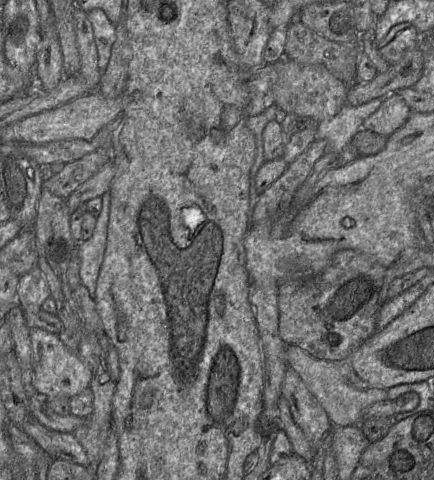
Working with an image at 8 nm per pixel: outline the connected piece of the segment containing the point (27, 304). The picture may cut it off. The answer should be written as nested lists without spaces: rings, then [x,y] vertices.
[[[38,266],[19,277],[17,299],[23,313],[37,313],[49,297],[49,287]]]

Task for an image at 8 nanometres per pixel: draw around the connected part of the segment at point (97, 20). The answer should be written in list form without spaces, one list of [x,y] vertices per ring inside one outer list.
[[[94,9],[87,13],[92,24],[94,40],[98,53],[98,68],[105,71],[110,56],[111,48],[116,40],[116,25],[113,25],[101,9]]]

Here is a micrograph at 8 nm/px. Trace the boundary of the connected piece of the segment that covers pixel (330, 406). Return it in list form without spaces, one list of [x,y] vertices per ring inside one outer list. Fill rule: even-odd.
[[[293,345],[286,346],[285,359],[287,366],[298,373],[306,387],[316,397],[334,426],[360,425],[364,419],[364,411],[369,406],[387,399],[387,389],[360,389],[350,383],[350,366],[346,360],[318,359]]]

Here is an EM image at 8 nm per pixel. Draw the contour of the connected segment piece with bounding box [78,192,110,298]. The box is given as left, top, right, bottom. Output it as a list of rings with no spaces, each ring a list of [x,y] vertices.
[[[107,192],[100,198],[102,201],[102,209],[96,218],[93,234],[88,240],[78,244],[80,280],[92,298],[95,296],[97,279],[104,259],[110,212],[110,194]]]

